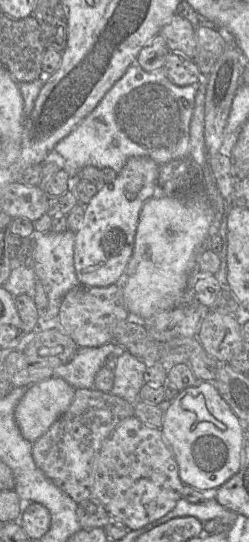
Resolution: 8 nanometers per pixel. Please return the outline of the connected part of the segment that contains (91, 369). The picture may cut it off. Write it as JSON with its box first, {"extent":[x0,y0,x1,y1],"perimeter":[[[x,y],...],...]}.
{"extent":[54,342,125,390],"perimeter":[[[115,342],[99,347],[79,347],[73,359],[56,369],[54,376],[64,379],[76,390],[94,388],[95,376],[105,365],[106,358],[109,355],[118,358],[125,351]]]}

